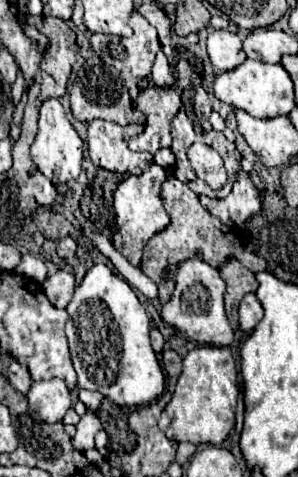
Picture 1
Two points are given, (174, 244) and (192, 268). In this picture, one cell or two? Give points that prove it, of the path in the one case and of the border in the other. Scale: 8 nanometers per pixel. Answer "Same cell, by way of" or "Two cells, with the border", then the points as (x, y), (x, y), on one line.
Two cells, with the border (167, 267), (168, 265), (193, 258), (200, 258), (202, 259), (202, 261), (206, 261), (206, 263), (208, 263), (208, 265), (211, 265), (212, 267)

